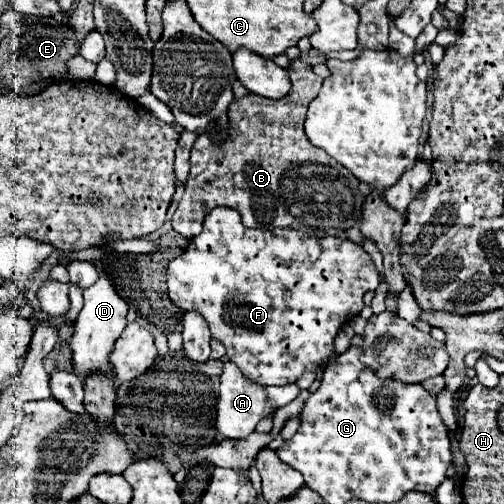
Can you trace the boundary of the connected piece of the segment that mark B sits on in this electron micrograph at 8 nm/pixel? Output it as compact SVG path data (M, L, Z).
M300 57L290 61L286 69L292 81L292 89L282 99L266 99L254 93L248 93L242 99L234 99L228 107L228 135L222 143L216 143L208 131L198 135L192 157L190 173L184 183L184 197L178 203L178 209L172 217L172 227L184 237L192 239L200 235L202 221L206 213L214 207L232 207L242 215L246 227L290 227L302 233L324 233L324 237L346 237L346 231L354 227L362 215L364 195L360 193L360 181L340 163L336 163L326 151L314 147L304 133L304 119L308 103L320 93L322 79L312 71L308 63Z

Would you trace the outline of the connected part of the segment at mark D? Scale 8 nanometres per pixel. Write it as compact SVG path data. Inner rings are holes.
M100 271L98 279L94 285L84 289L84 307L78 313L78 319L74 323L74 335L70 339L70 347L74 351L74 369L76 373L84 379L92 371L104 371L104 373L114 373L110 365L110 351L114 347L114 341L120 337L120 331L126 325L126 313L128 313L128 303L118 295L112 277L108 271Z

